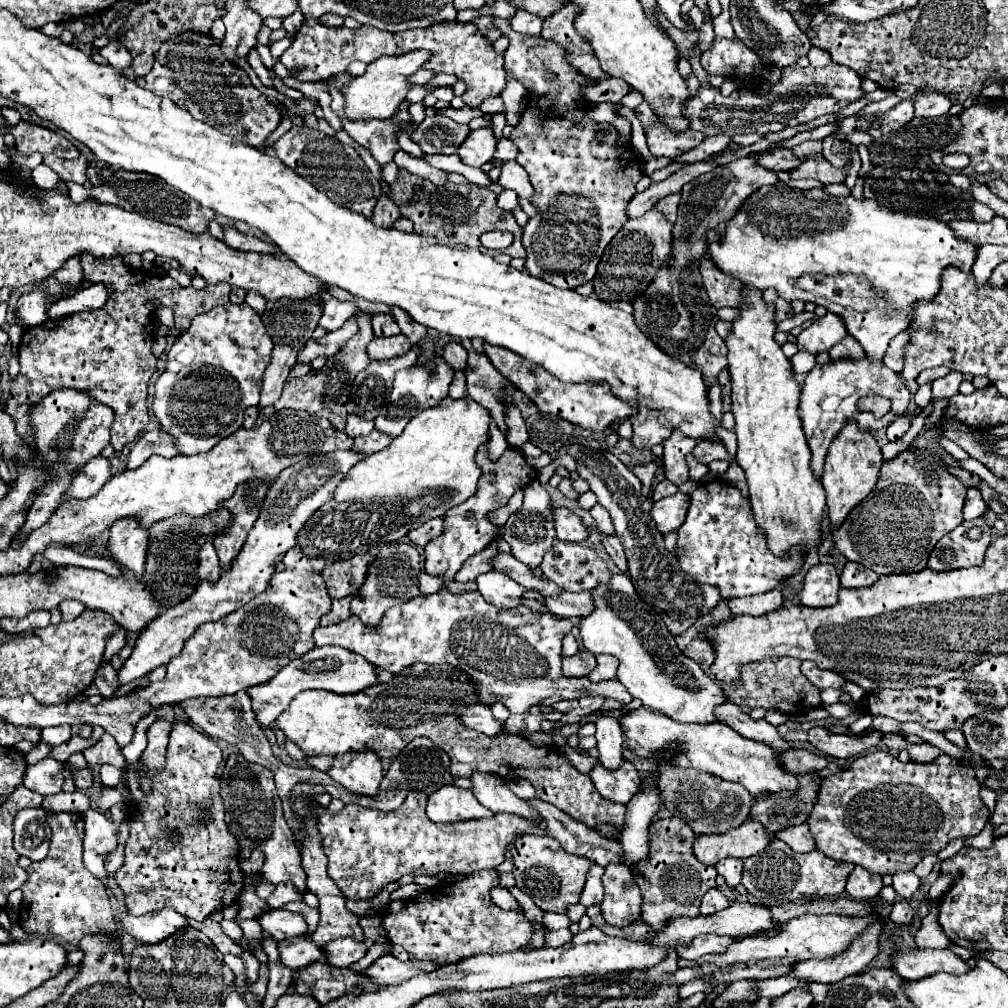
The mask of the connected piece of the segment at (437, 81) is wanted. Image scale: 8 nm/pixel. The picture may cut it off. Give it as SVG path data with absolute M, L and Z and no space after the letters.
M438 74L434 76L428 84L426 84L426 90L434 90L434 88L440 88L440 86L452 86L456 82L454 76L448 76L448 74Z

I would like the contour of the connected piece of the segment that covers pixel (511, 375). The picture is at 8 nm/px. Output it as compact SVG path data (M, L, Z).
M484 342L484 354L490 358L494 368L518 390L522 390L538 408L546 414L558 414L564 420L582 426L592 432L604 432L616 422L624 422L626 418L632 418L638 414L636 402L624 402L618 396L612 394L608 384L564 384L556 380L546 368L540 368L538 364L532 364L530 360L524 360L516 356L516 352L508 352L508 348L496 348L488 342Z

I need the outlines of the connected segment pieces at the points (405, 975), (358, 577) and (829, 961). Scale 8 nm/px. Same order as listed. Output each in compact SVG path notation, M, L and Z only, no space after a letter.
M384 954L360 974L364 974L364 978L368 982L374 982L376 986L388 986L388 984L402 984L404 980L418 976L420 972L432 972L432 968L438 968L438 964L416 964L410 960L400 962L392 954Z
M364 554L364 556L354 556L350 560L338 560L326 566L322 572L322 578L326 582L330 598L354 596L358 588L364 584L368 566L372 562L374 562L374 556Z
M882 920L872 922L864 932L860 932L860 936L856 936L856 940L852 940L852 944L844 952L840 952L840 956L830 956L824 960L804 960L796 964L796 968L792 968L790 974L826 984L844 980L846 976L856 976L878 954L878 940L882 928Z

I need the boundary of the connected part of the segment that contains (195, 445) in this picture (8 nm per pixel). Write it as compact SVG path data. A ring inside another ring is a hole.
M226 304L220 308L212 308L210 312L196 316L190 328L180 338L176 338L166 358L166 370L156 382L156 398L152 408L160 426L174 436L180 454L208 452L222 438L232 436L238 428L242 428L246 408L258 406L262 376L266 366L270 364L272 348L274 342L266 334L261 316L248 304Z

